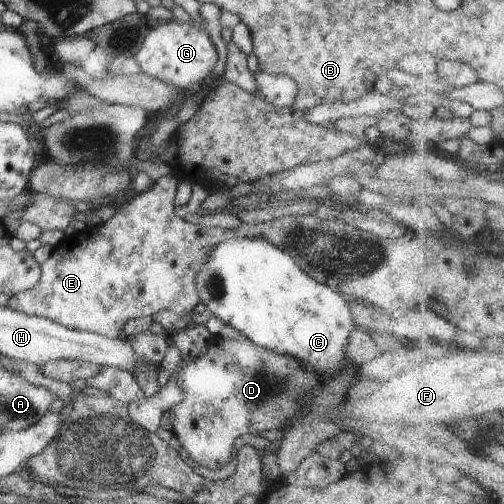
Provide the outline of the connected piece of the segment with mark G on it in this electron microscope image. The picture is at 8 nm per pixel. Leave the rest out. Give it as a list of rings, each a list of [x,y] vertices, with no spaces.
[[[171,20],[147,32],[149,34],[145,36],[143,43],[132,58],[141,72],[149,75],[149,78],[161,80],[165,84],[173,84],[177,88],[189,89],[202,84],[211,74],[211,68],[217,61],[217,52],[204,29],[189,26],[188,22]]]

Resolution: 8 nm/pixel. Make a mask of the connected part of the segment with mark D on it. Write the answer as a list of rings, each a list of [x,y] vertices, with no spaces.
[[[239,336],[237,339],[212,337],[201,356],[183,364],[178,370],[179,376],[175,373],[173,378],[177,378],[183,398],[168,410],[171,432],[196,464],[210,470],[223,468],[230,461],[233,440],[237,436],[260,434],[287,424],[297,410],[295,402],[321,384],[319,376],[301,368],[301,364],[297,364],[293,356],[269,352],[267,348],[258,347],[245,336]]]

